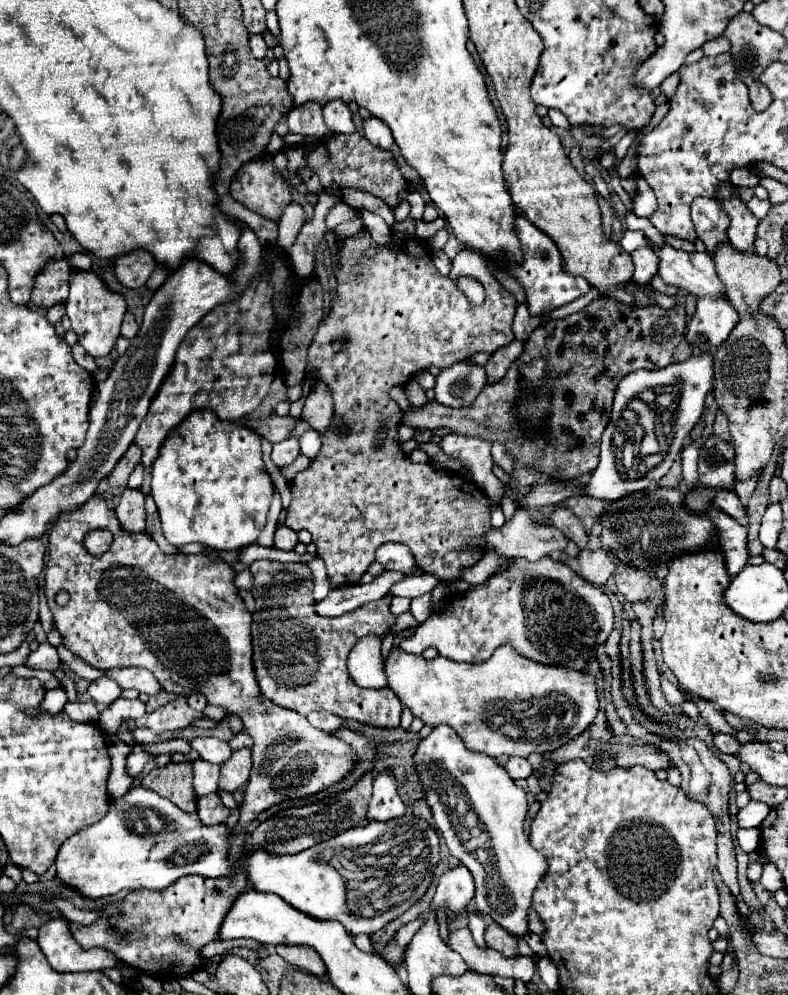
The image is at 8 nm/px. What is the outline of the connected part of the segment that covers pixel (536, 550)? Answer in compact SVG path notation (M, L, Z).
M516 509L514 517L510 523L506 523L502 529L490 529L486 535L486 549L484 551L498 551L500 555L506 557L524 557L528 561L538 561L542 557L552 557L558 555L560 551L564 551L564 533L560 533L554 527L546 527L546 525L536 525L530 515L524 509Z

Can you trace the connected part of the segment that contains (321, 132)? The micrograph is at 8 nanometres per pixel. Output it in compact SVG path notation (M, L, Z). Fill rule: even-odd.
M306 103L302 107L294 107L288 113L288 127L292 133L298 135L312 135L316 139L322 139L330 133L330 129L324 125L324 117L322 117L322 107L318 107L316 103Z

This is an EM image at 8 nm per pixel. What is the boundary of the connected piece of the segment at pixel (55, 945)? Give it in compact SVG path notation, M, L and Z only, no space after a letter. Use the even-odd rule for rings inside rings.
M62 919L42 923L38 929L38 945L50 967L58 973L68 971L102 971L108 967L128 967L116 955L102 947L86 949L76 943L70 927Z

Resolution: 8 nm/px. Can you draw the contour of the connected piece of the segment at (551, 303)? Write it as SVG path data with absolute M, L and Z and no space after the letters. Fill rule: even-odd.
M520 215L516 217L516 233L522 243L524 263L512 265L510 275L524 285L526 297L528 297L528 309L532 315L548 313L556 307L562 307L562 305L582 297L586 291L590 291L590 285L586 283L584 277L574 277L574 275L564 273L562 259L560 259L560 253L558 253L558 247L554 245L554 241L546 233L536 229L526 217L520 217Z

